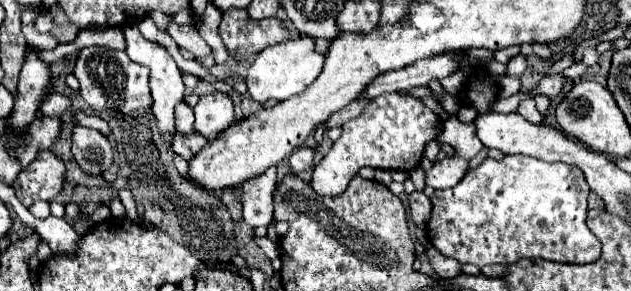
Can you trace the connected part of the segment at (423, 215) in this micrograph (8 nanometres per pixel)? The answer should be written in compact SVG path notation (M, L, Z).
M413 192L409 196L409 208L411 208L413 224L417 228L425 228L431 218L431 200L423 192Z

